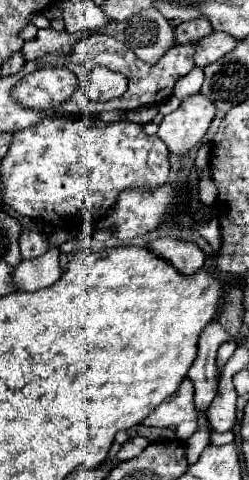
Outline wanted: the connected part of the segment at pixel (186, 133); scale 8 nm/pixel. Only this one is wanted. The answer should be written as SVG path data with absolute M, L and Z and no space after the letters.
M201 93L185 99L181 107L165 115L157 135L165 141L173 155L187 155L207 133L215 117L215 105Z

